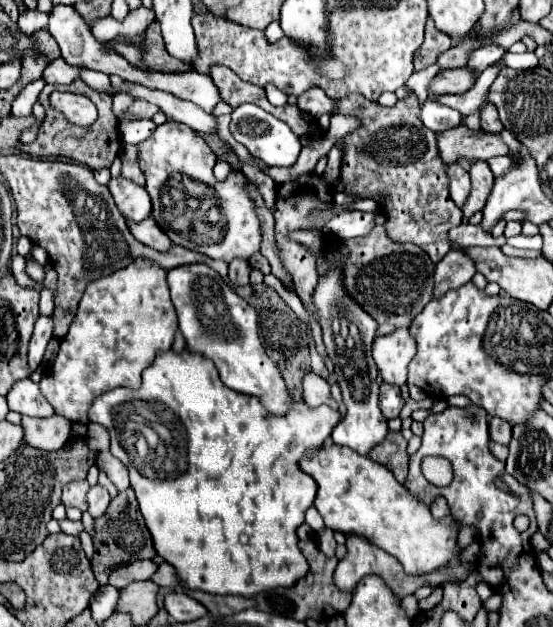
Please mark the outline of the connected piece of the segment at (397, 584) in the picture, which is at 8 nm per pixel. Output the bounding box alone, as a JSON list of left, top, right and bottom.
[333,535,467,599]

